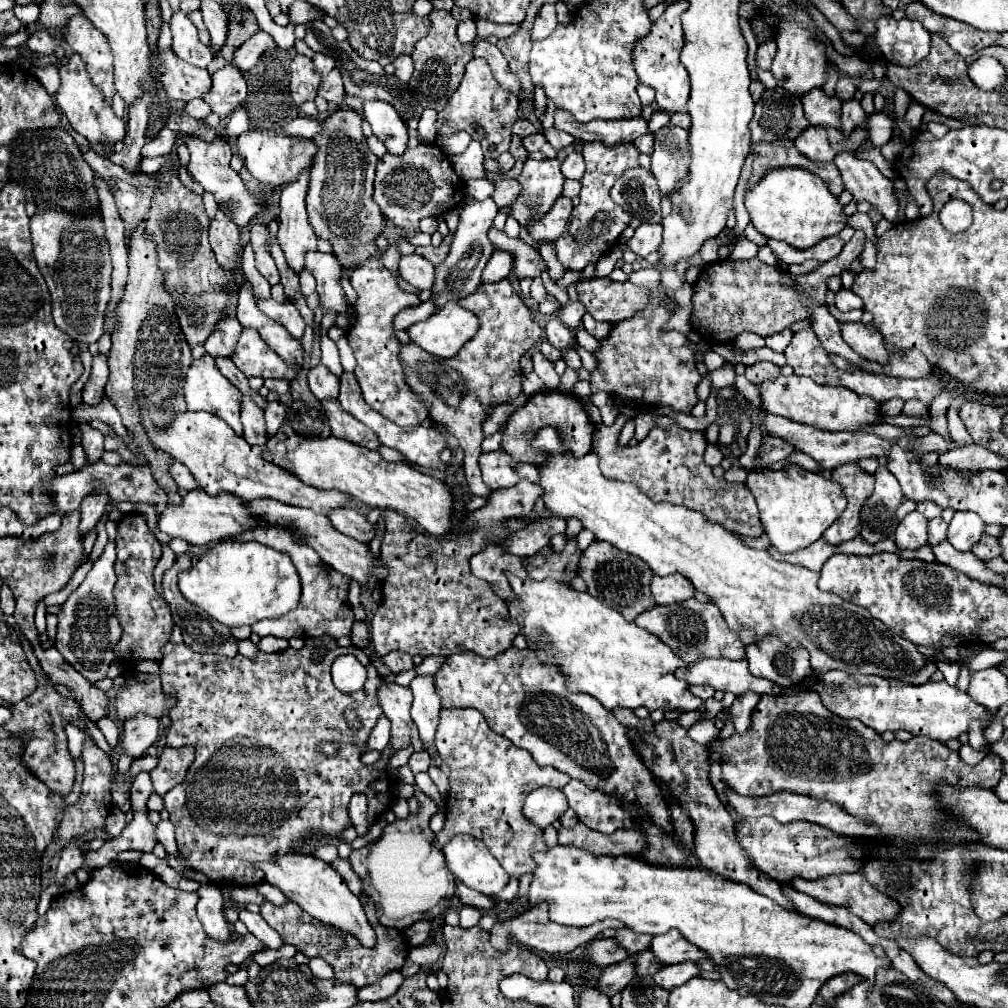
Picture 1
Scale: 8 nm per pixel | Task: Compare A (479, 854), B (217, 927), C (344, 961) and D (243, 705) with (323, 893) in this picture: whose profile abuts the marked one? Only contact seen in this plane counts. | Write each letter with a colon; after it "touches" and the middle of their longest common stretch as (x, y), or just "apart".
A: apart
B: apart
C: touches (339, 927)
D: touches (268, 860)

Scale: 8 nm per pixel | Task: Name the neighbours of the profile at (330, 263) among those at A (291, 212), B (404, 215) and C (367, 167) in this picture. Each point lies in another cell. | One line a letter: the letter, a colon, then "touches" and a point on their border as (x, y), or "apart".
A: touches (303, 256)
B: apart
C: touches (337, 258)

